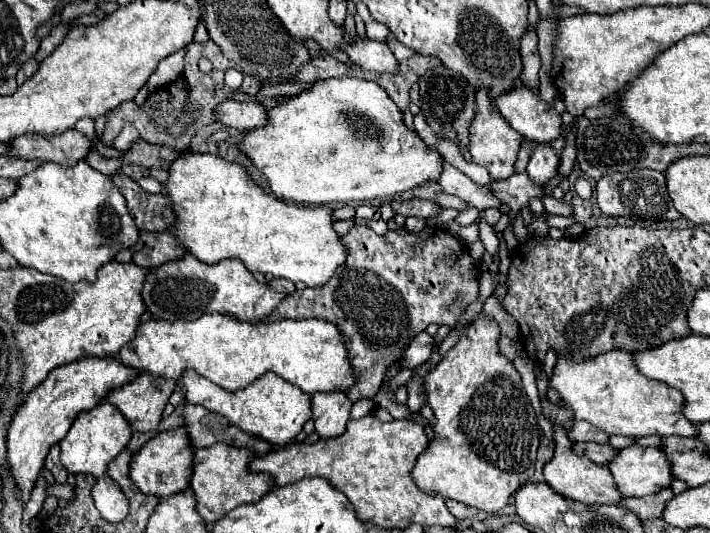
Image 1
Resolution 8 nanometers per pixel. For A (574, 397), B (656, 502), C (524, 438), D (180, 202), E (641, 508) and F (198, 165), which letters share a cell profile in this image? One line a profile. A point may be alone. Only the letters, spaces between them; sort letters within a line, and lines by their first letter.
A
B E
C
D F

